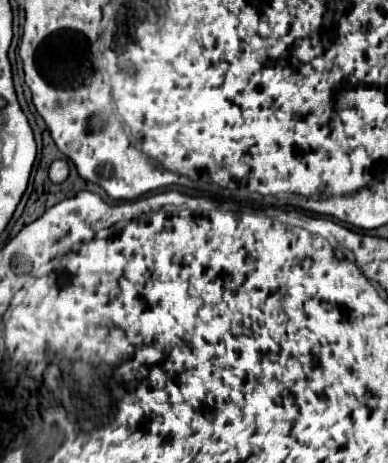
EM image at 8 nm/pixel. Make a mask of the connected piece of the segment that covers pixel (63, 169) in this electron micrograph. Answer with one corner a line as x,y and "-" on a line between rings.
55,160
49,168
49,178
53,184
61,184
69,176
69,164
65,160

